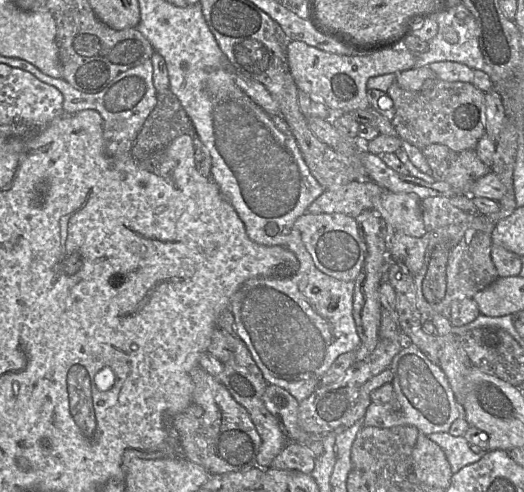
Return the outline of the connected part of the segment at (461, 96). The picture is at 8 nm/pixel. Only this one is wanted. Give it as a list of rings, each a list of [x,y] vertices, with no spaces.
[[[440,79],[428,88],[409,91],[401,88],[395,80],[387,91],[393,100],[395,114],[392,125],[401,140],[419,149],[430,144],[442,144],[456,153],[475,149],[485,132],[485,93],[473,83]]]

